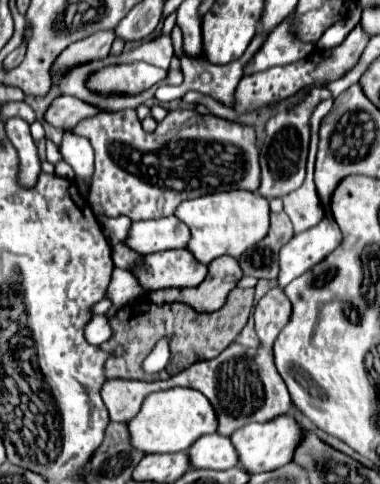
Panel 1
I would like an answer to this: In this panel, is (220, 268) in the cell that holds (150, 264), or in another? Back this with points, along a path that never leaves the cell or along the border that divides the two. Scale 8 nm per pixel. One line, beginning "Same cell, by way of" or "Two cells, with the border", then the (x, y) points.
Two cells, with the border (147, 293), (156, 290), (182, 289), (185, 287), (199, 286), (204, 281), (204, 278), (206, 278), (206, 274), (208, 271), (207, 265)

